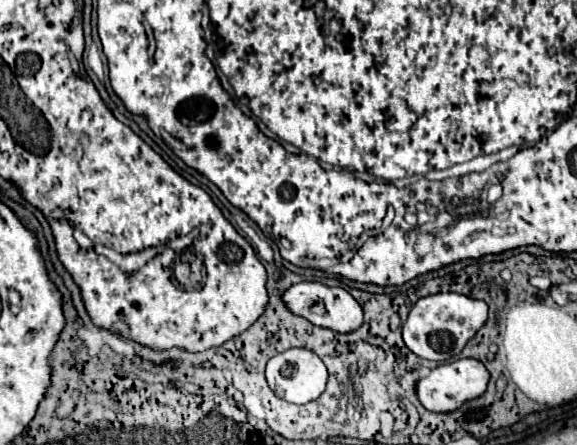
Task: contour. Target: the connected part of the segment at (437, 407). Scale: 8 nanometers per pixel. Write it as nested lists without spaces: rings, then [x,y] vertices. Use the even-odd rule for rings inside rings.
[[[459,359],[459,361],[445,363],[445,365],[439,365],[439,367],[431,369],[431,373],[417,383],[417,395],[419,395],[421,405],[427,411],[453,413],[463,403],[481,397],[485,393],[485,389],[487,389],[489,377],[491,375],[489,375],[487,367],[479,359]]]

